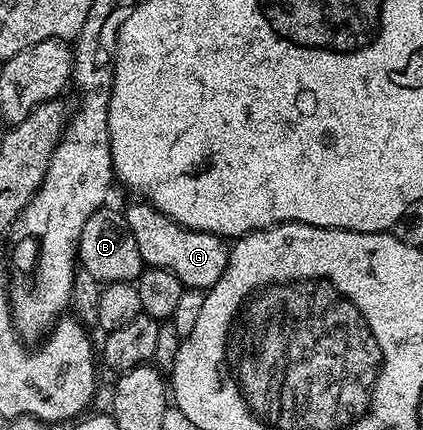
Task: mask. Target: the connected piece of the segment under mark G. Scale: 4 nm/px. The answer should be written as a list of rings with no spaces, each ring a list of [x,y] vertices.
[[[143,199],[133,202],[129,209],[123,210],[123,214],[134,235],[134,243],[138,243],[138,255],[142,255],[145,266],[174,271],[185,289],[207,291],[214,283],[218,283],[218,279],[222,279],[222,271],[226,271],[228,266],[230,248],[225,238],[197,229],[187,229]]]

